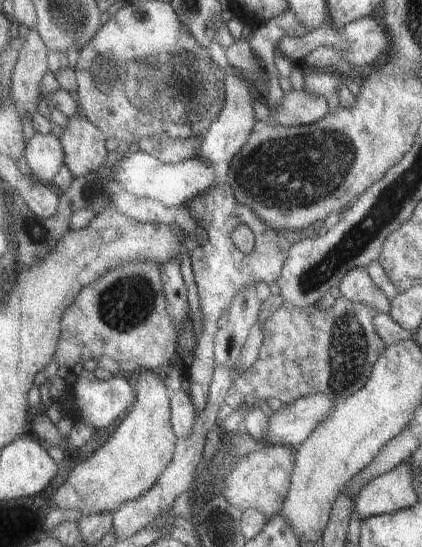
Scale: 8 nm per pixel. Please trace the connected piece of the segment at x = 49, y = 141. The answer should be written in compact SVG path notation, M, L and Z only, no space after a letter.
M52 132L36 133L27 143L25 156L33 177L51 185L64 164L67 164L62 140Z

